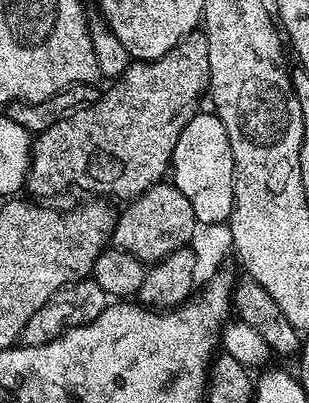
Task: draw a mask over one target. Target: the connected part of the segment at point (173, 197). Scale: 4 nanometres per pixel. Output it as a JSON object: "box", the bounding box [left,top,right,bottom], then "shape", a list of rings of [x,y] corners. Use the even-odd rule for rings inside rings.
{"box":[111,181,197,262],"shape":[[[171,181],[155,182],[125,206],[128,207],[121,209],[116,219],[111,245],[137,257],[140,262],[161,262],[167,254],[185,249],[194,236],[197,225],[194,208],[190,208],[190,200],[186,200]]]}

